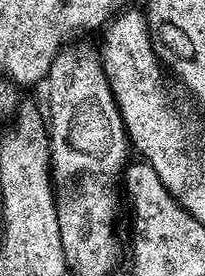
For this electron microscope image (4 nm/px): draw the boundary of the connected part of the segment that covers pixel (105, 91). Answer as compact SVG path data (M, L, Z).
M86 47L79 51L70 50L58 52L44 83L50 90L48 134L53 178L61 184L81 175L121 176L131 158L132 148L126 136L122 111L114 100L110 82L106 80L102 60L98 57L86 59L90 55Z

